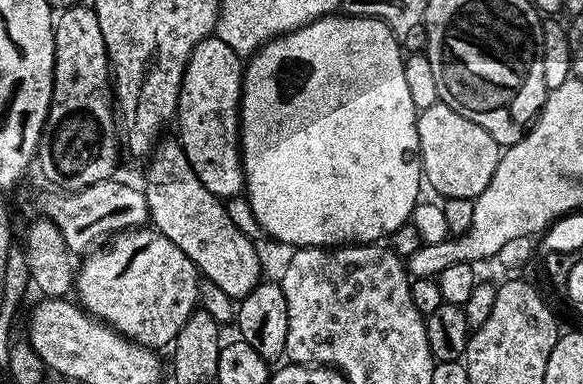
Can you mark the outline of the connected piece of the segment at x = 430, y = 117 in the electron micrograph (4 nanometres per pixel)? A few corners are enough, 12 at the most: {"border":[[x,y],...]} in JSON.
{"border":[[438,101],[417,117],[421,174],[445,199],[477,199],[496,143]]}

